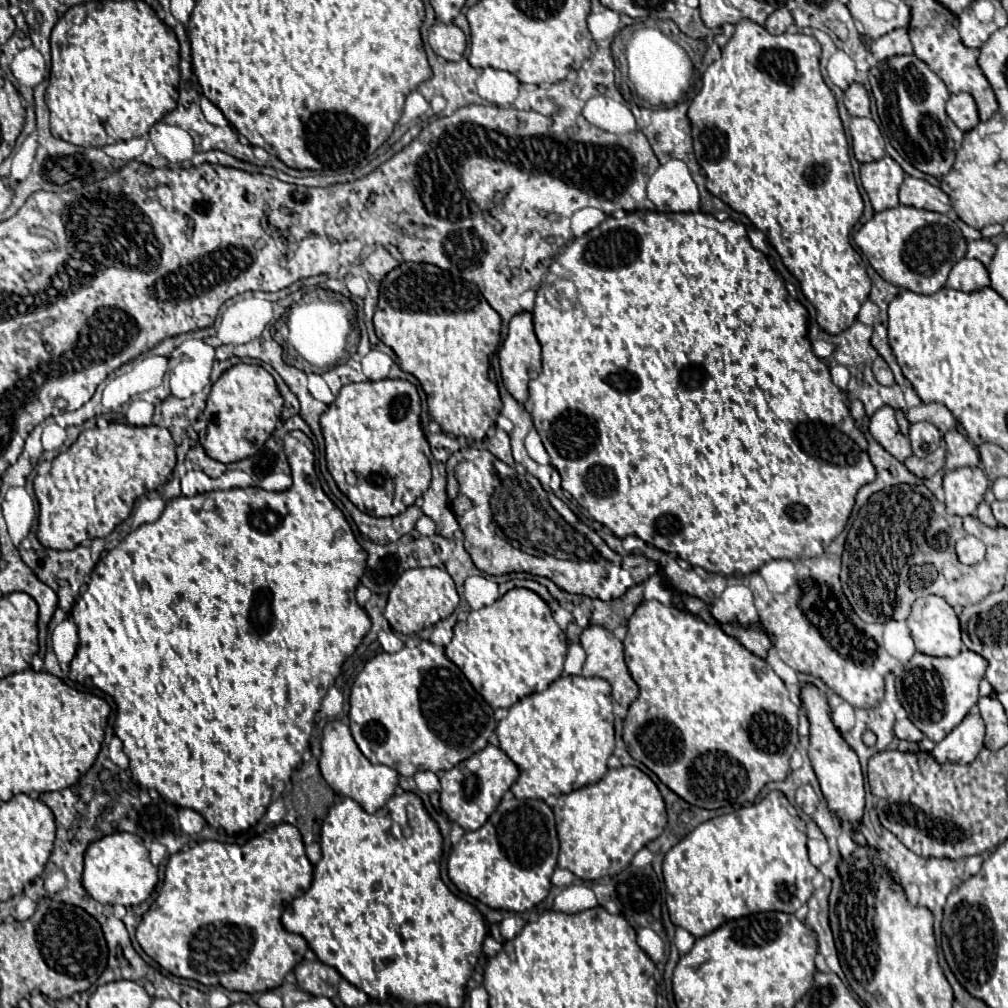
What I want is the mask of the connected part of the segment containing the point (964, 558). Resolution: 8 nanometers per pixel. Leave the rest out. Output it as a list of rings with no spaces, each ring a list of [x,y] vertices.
[[[973,536],[961,538],[957,542],[955,550],[957,550],[957,558],[961,564],[975,564],[977,560],[983,560],[983,556],[985,556],[985,544]]]

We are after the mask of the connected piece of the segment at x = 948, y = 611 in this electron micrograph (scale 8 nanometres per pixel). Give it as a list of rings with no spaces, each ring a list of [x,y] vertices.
[[[939,596],[917,598],[909,616],[909,632],[919,652],[929,656],[957,656],[963,648],[955,610]]]

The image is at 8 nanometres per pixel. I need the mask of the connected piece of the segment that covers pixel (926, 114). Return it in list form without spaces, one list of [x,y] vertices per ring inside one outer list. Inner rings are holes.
[[[915,54],[891,56],[869,70],[871,92],[877,102],[881,130],[889,136],[891,146],[917,170],[943,178],[957,156],[963,142],[963,132],[945,114],[949,92],[943,80]]]

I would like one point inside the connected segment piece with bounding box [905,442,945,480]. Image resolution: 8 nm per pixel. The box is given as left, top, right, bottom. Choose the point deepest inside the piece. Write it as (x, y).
(923, 468)

